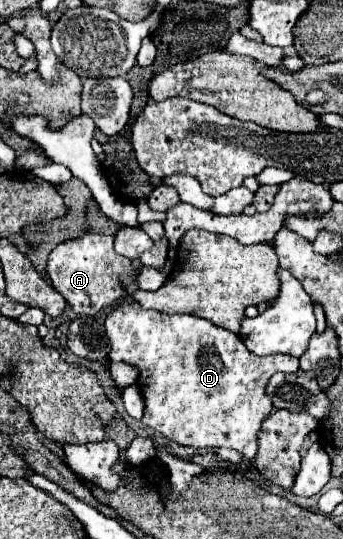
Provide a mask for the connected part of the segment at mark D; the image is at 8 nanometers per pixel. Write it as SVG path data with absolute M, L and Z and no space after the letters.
M127 291L123 303L105 317L105 329L111 339L111 361L127 361L139 369L137 387L145 399L141 423L159 431L163 437L187 447L227 447L247 459L257 455L257 431L271 413L271 399L265 395L267 379L277 371L297 371L299 359L291 355L257 357L247 351L237 333L215 327L193 315L165 315L143 309Z

